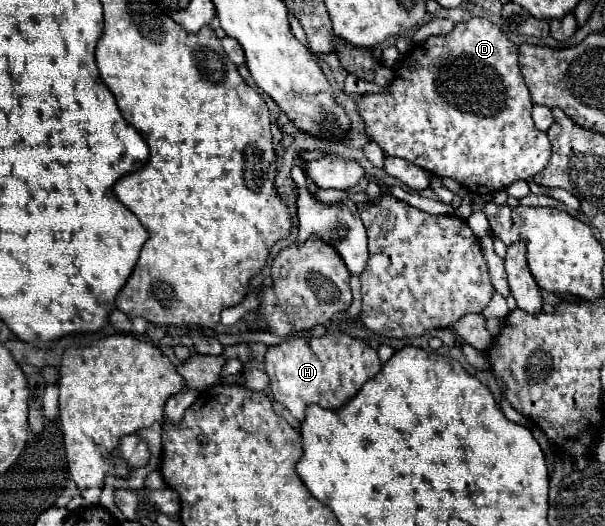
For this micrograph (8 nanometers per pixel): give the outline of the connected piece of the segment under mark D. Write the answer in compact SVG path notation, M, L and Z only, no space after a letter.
M473 17L467 23L455 25L451 33L447 33L447 35L431 35L422 44L415 45L414 48L403 57L399 71L395 71L395 79L391 83L391 91L389 93L365 93L357 101L357 109L359 109L359 113L361 113L361 117L365 119L365 125L367 125L365 127L367 135L373 141L377 141L379 147L387 155L401 157L401 159L409 159L413 165L417 165L417 167L421 167L421 169L425 169L425 171L429 171L433 175L451 177L457 183L461 183L465 189L469 189L471 193L475 193L475 195L491 195L493 191L507 189L517 179L531 179L531 177L535 177L535 173L543 171L543 167L551 159L551 143L547 139L547 133L539 131L533 125L533 119L531 119L531 107L533 107L533 103L531 103L527 85L525 85L523 75L521 75L519 65L517 65L517 45L511 43L499 31L497 25L493 25L485 17Z

